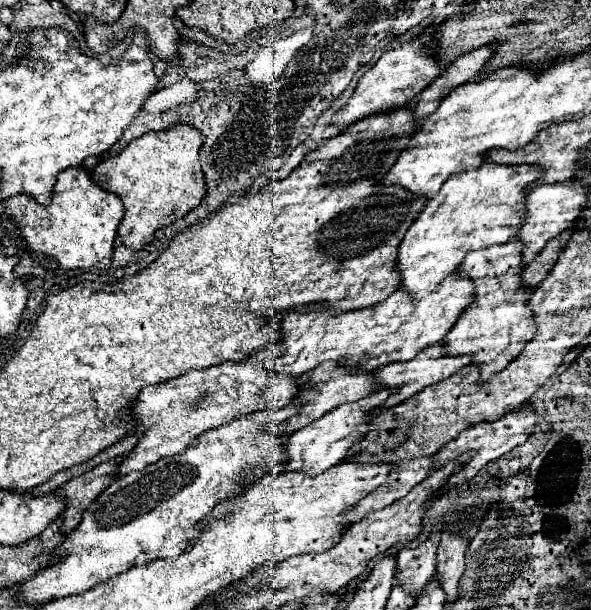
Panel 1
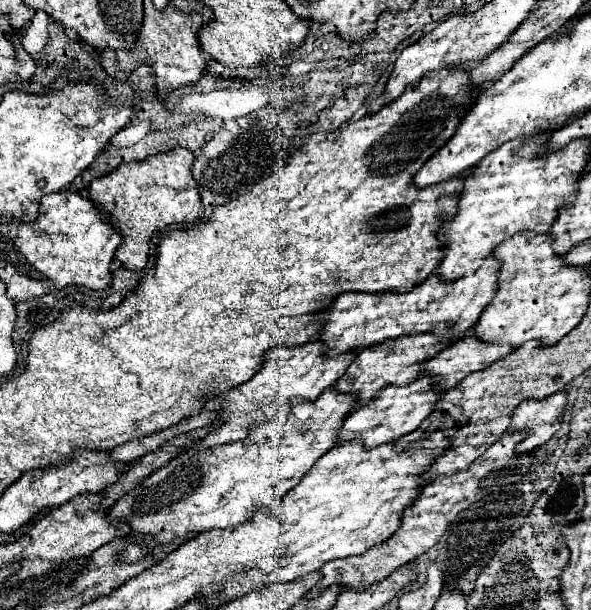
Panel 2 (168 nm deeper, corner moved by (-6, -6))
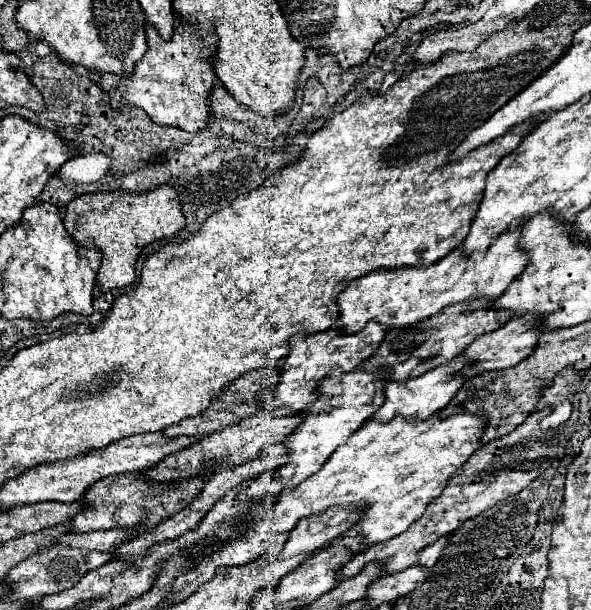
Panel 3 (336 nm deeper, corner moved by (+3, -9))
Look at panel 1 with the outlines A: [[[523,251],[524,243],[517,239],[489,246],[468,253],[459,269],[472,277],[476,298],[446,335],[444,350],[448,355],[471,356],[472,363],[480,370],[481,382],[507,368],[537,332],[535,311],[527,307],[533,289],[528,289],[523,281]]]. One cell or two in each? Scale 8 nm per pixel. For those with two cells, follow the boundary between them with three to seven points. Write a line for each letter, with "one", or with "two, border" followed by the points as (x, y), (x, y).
A: one

